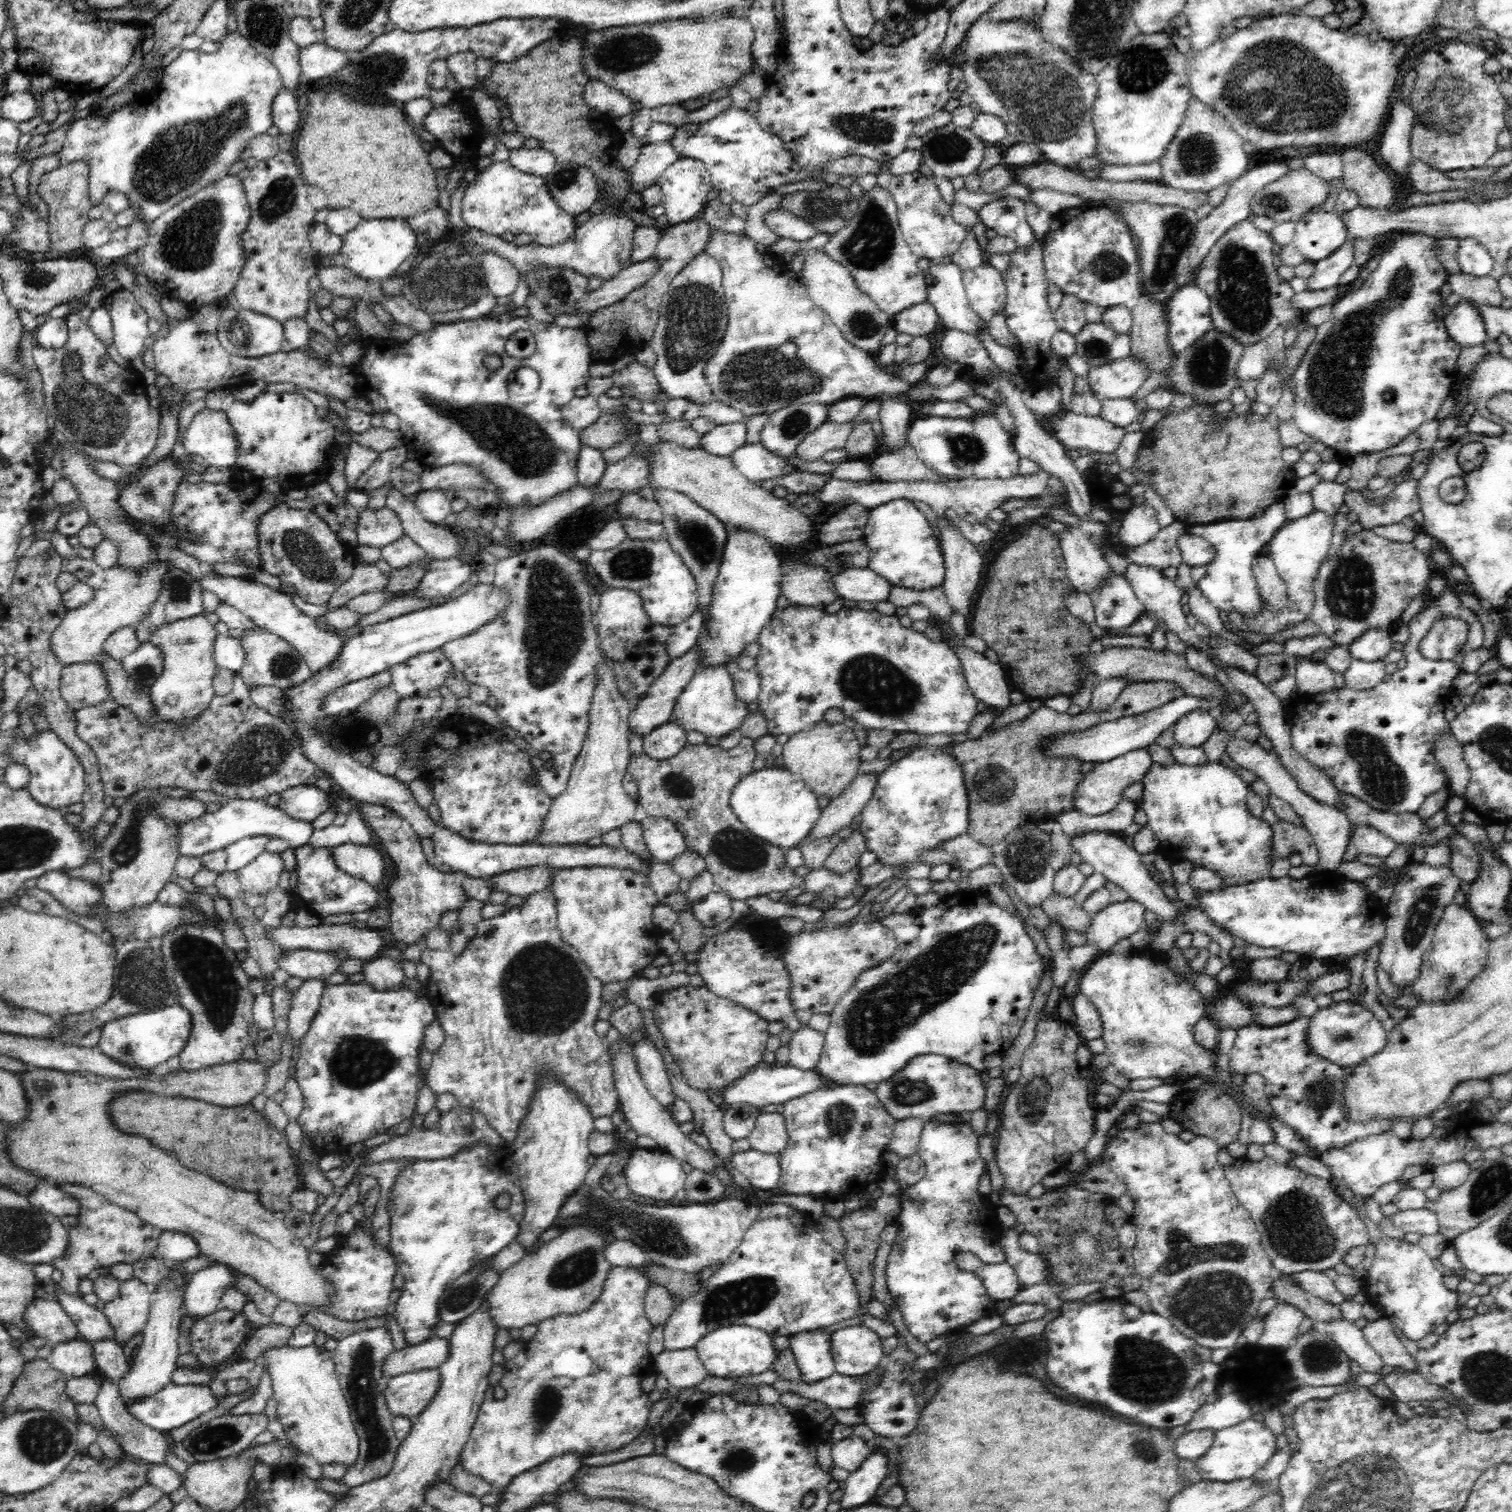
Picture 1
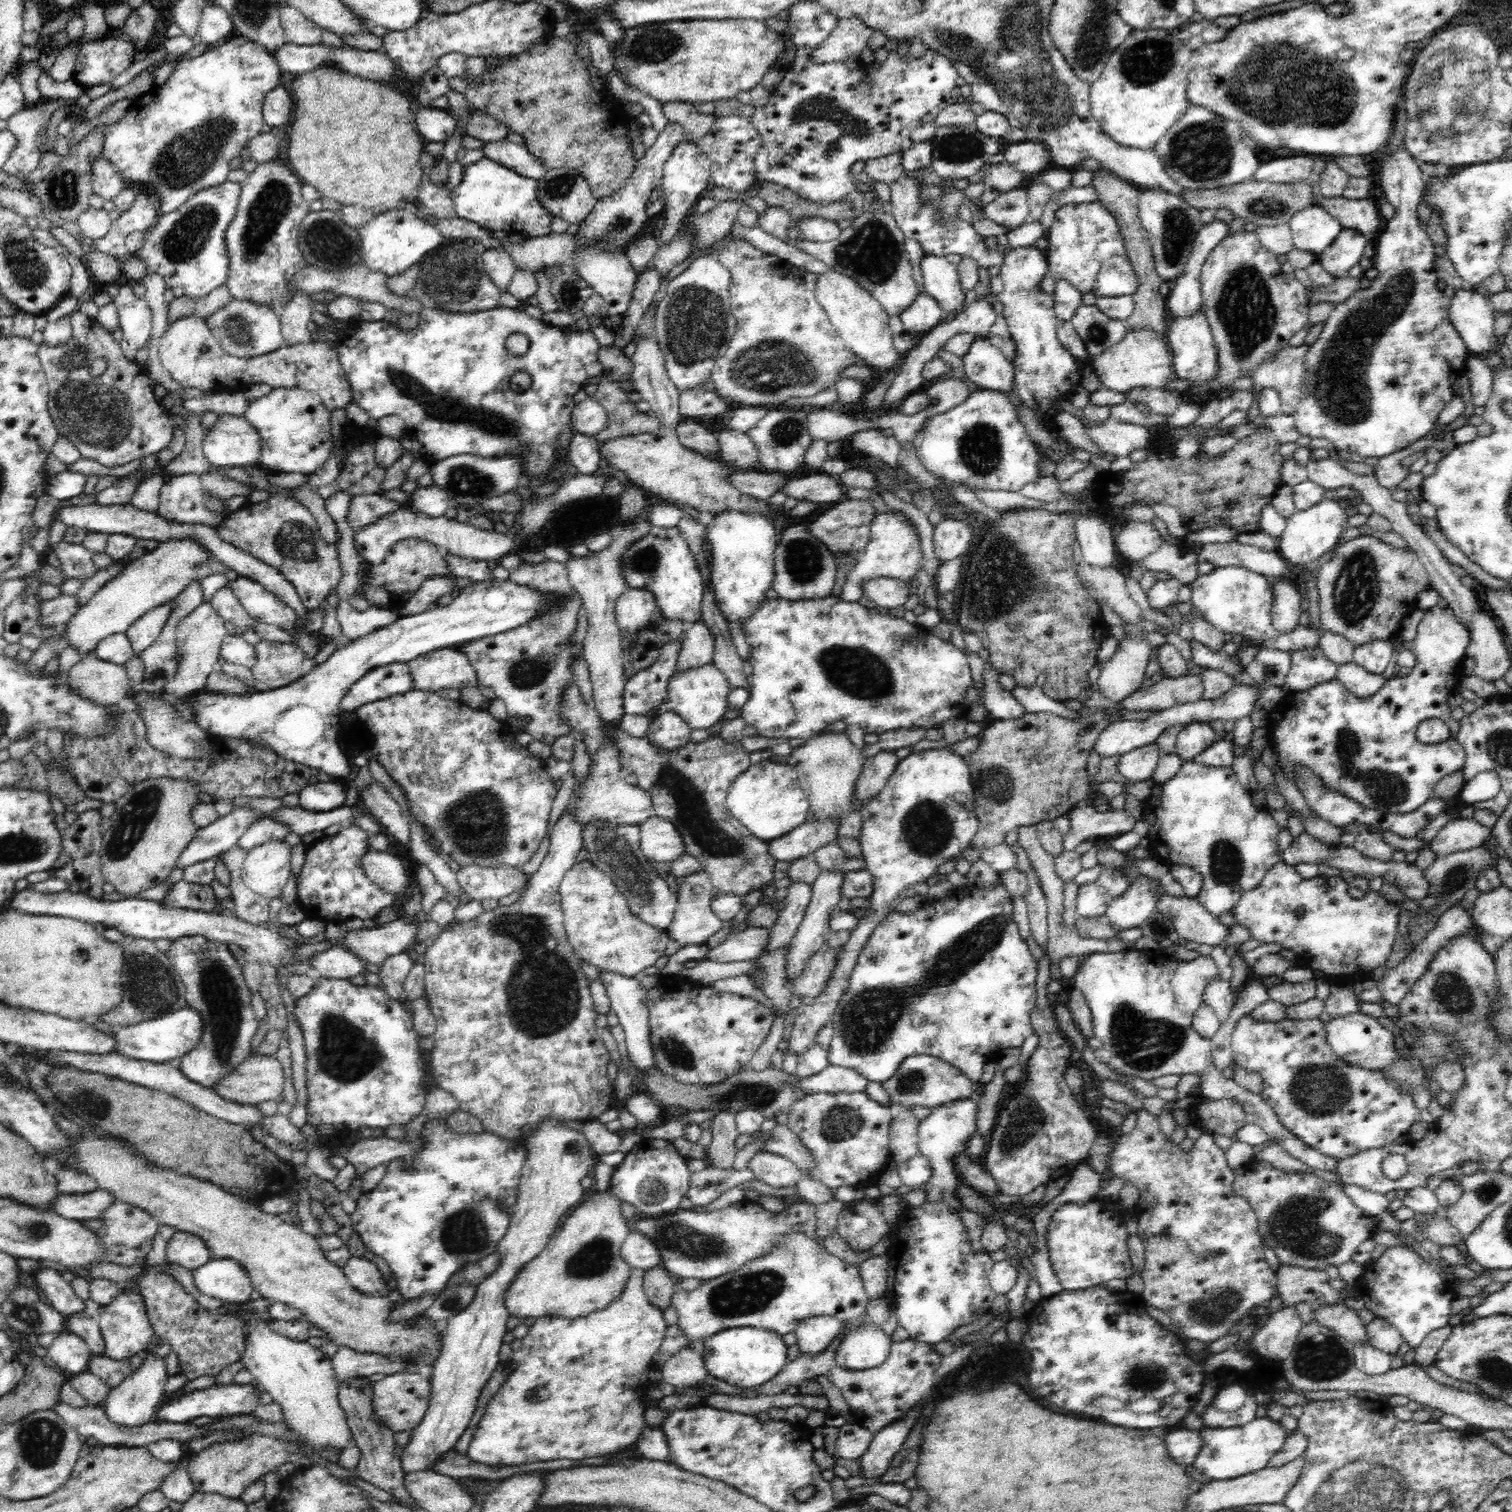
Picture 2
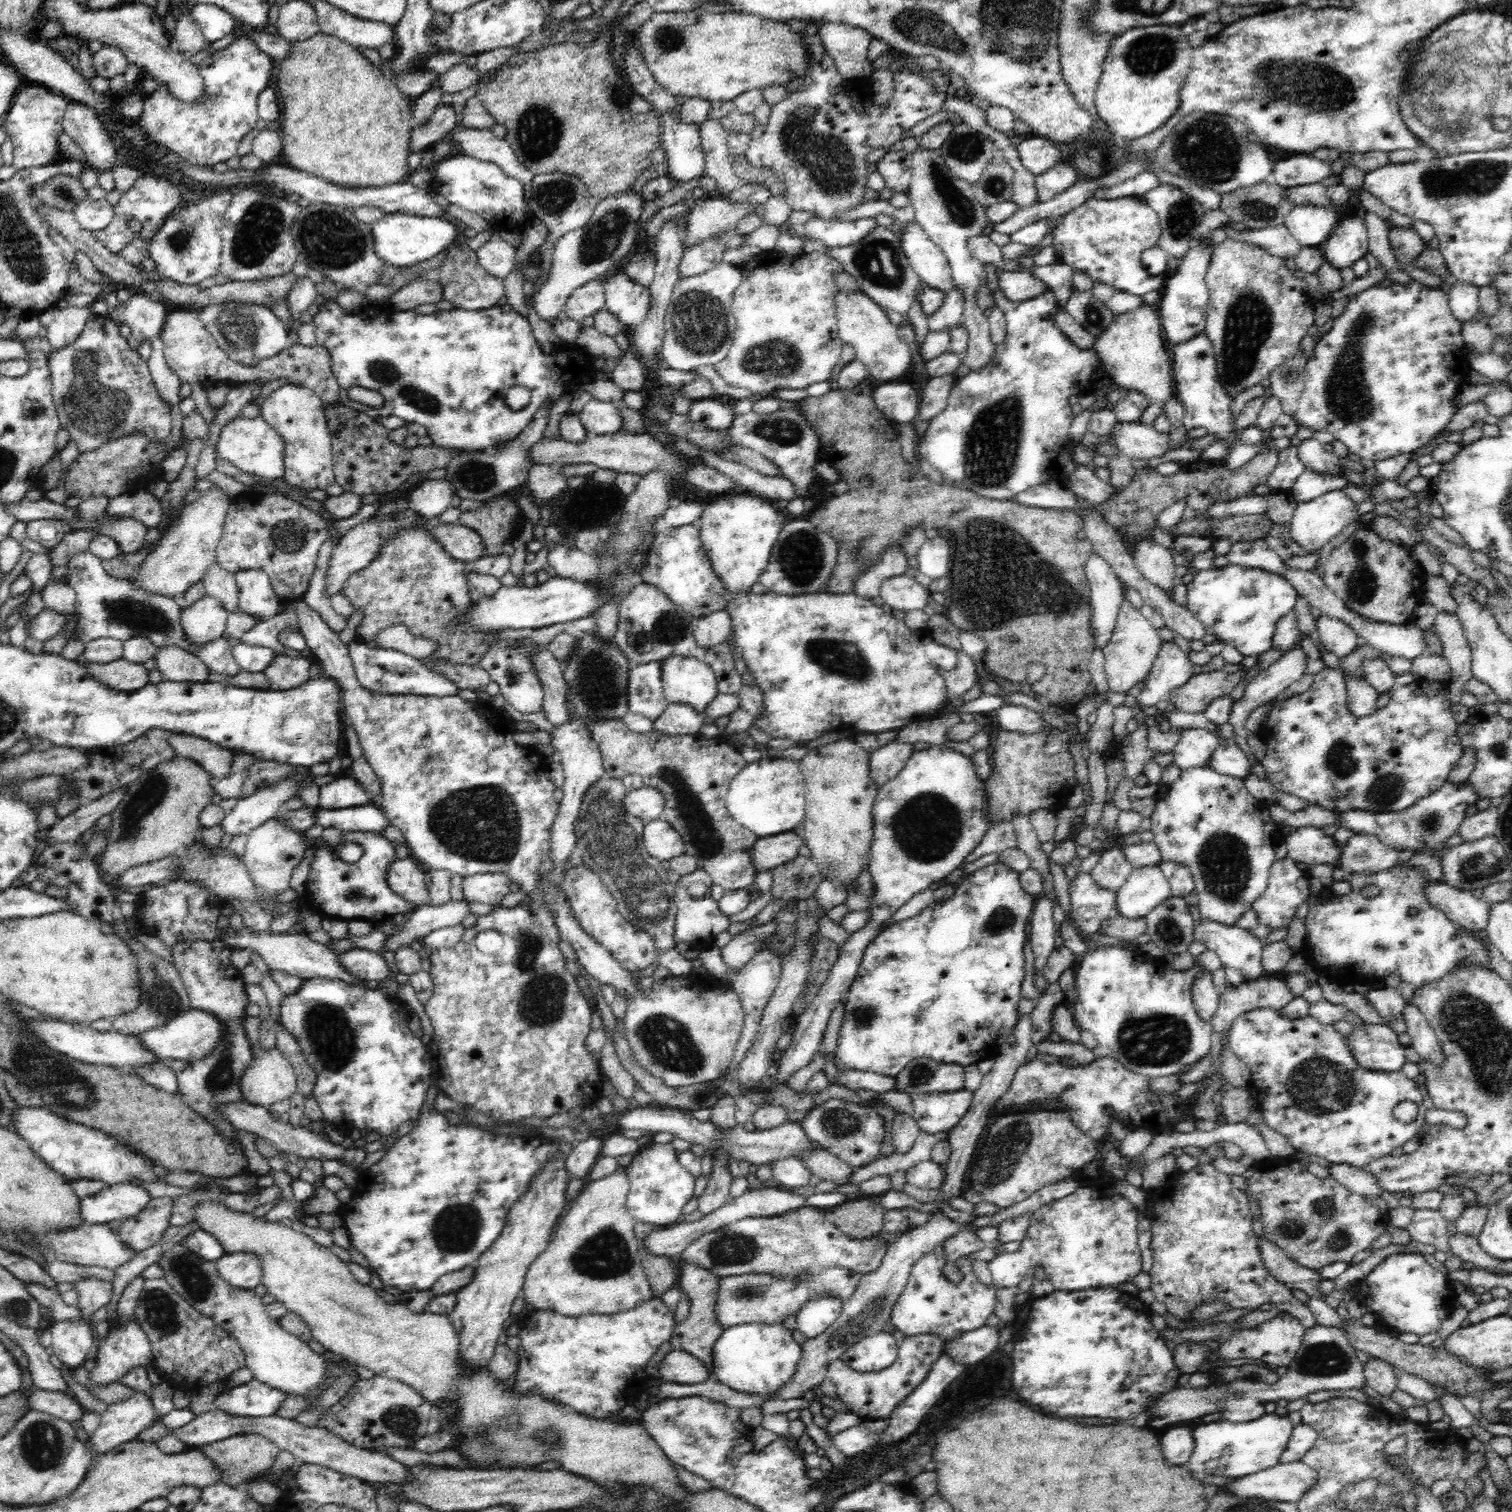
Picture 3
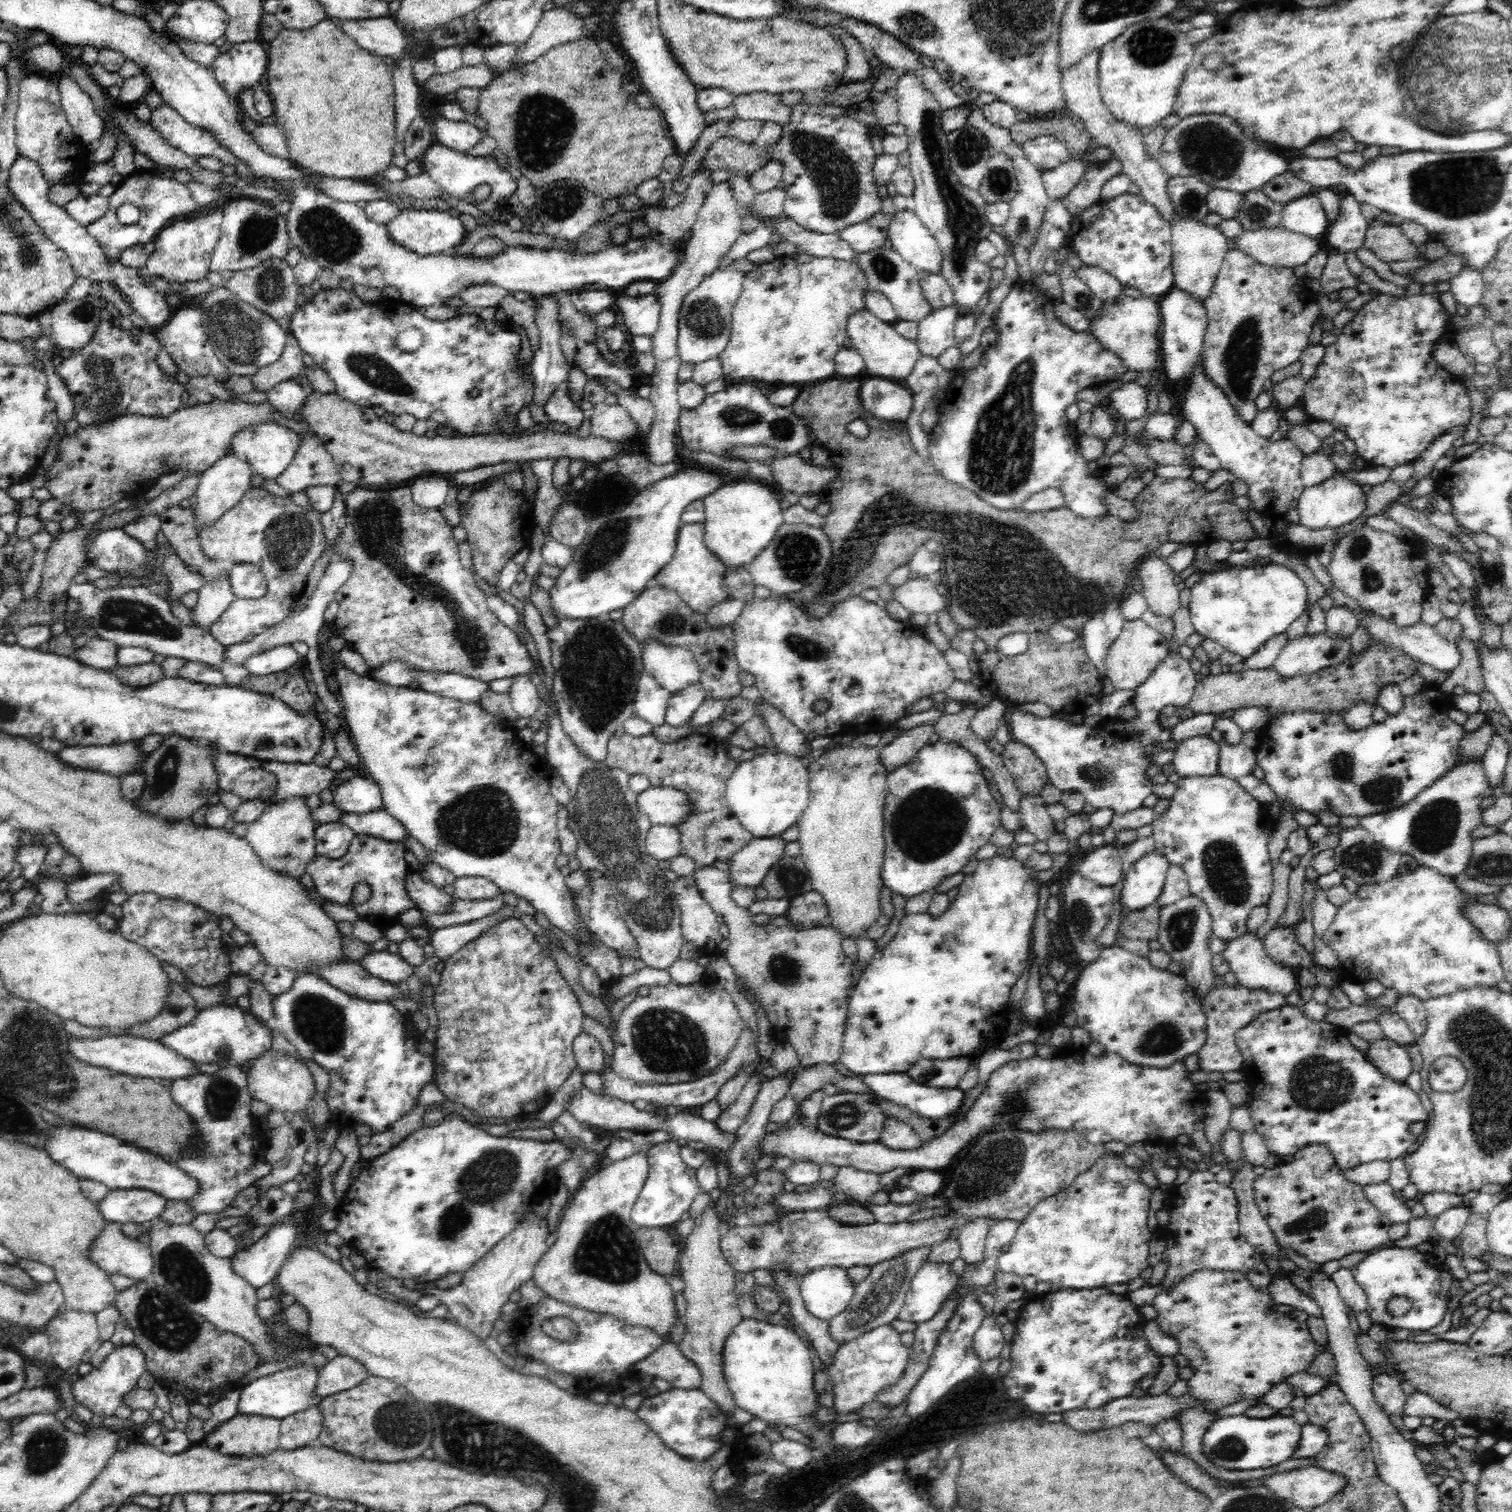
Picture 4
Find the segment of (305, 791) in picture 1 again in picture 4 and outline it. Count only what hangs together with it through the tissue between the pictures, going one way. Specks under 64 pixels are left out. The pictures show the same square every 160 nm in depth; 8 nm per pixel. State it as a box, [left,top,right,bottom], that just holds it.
[334,776,383,814]

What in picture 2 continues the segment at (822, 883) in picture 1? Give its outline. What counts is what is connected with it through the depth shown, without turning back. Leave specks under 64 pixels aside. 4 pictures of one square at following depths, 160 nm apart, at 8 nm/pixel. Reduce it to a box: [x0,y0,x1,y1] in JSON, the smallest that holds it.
[765,882,811,952]

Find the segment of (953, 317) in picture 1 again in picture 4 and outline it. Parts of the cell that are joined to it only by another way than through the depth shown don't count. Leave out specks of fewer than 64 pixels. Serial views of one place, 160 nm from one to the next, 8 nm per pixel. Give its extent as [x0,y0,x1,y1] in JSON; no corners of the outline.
[888,211,943,274]

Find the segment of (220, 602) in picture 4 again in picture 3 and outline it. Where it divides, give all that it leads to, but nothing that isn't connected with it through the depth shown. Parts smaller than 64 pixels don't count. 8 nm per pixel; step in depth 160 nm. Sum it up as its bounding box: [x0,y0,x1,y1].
[181,595,228,648]

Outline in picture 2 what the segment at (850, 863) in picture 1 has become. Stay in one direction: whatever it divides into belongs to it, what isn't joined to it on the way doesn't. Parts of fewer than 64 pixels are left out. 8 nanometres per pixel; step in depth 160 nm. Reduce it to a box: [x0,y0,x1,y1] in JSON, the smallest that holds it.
[786,870,846,988]

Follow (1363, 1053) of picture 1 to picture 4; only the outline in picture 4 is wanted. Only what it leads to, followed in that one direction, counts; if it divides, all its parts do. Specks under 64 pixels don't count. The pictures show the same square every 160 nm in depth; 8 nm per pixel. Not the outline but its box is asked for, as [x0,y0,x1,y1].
[1367,1038,1412,1082]

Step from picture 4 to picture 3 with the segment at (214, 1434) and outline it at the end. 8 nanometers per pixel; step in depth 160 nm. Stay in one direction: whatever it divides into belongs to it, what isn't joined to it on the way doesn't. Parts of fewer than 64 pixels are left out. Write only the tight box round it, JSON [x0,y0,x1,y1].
[200,1433,281,1487]

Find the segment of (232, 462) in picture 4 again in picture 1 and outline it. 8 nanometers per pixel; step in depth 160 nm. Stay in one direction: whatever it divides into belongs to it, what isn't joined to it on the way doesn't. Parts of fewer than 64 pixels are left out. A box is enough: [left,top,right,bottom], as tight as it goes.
[49,558,174,666]

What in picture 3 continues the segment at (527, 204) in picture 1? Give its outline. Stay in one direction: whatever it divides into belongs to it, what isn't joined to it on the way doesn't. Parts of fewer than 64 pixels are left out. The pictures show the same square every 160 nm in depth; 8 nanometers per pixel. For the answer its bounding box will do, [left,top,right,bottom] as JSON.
[432,155,534,232]

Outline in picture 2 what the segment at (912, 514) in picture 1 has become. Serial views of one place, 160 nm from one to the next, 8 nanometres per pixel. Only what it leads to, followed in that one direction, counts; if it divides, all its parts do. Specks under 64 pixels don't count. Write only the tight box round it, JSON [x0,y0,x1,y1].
[838,510,922,602]

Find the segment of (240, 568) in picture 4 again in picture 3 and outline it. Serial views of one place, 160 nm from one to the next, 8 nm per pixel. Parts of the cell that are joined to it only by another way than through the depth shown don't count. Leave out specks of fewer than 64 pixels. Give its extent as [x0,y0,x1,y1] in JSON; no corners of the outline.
[234,569,286,621]

